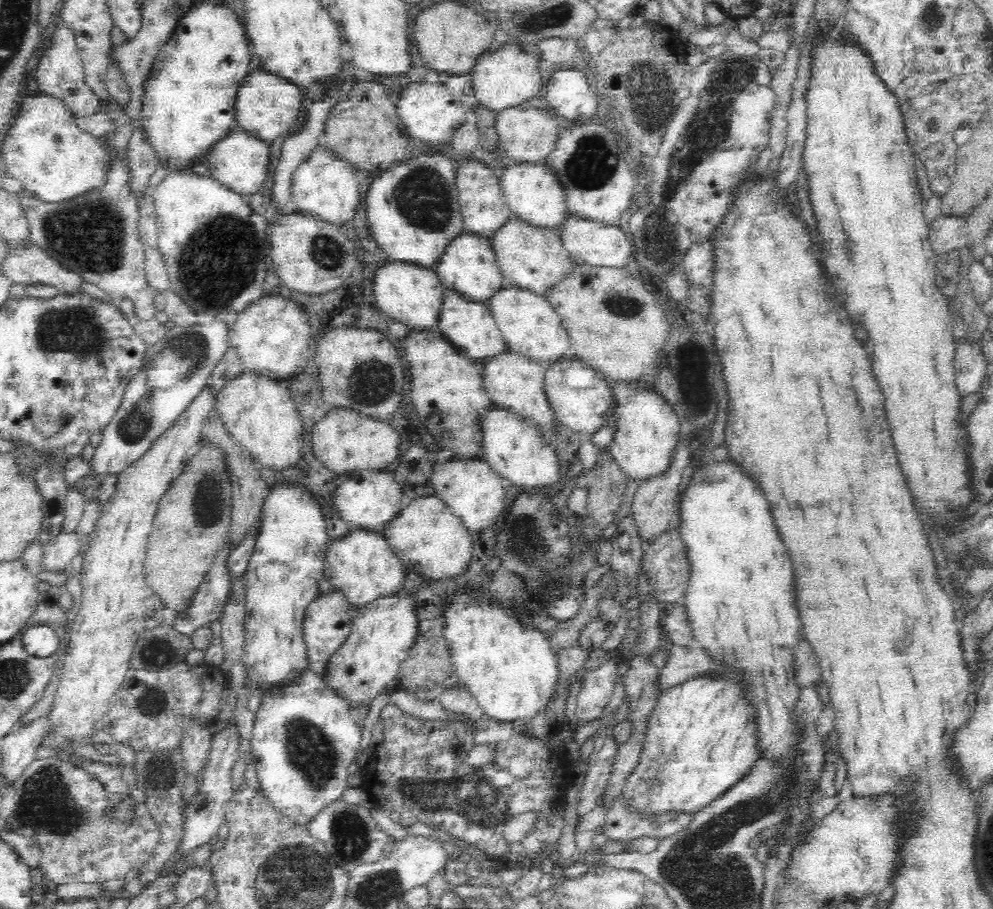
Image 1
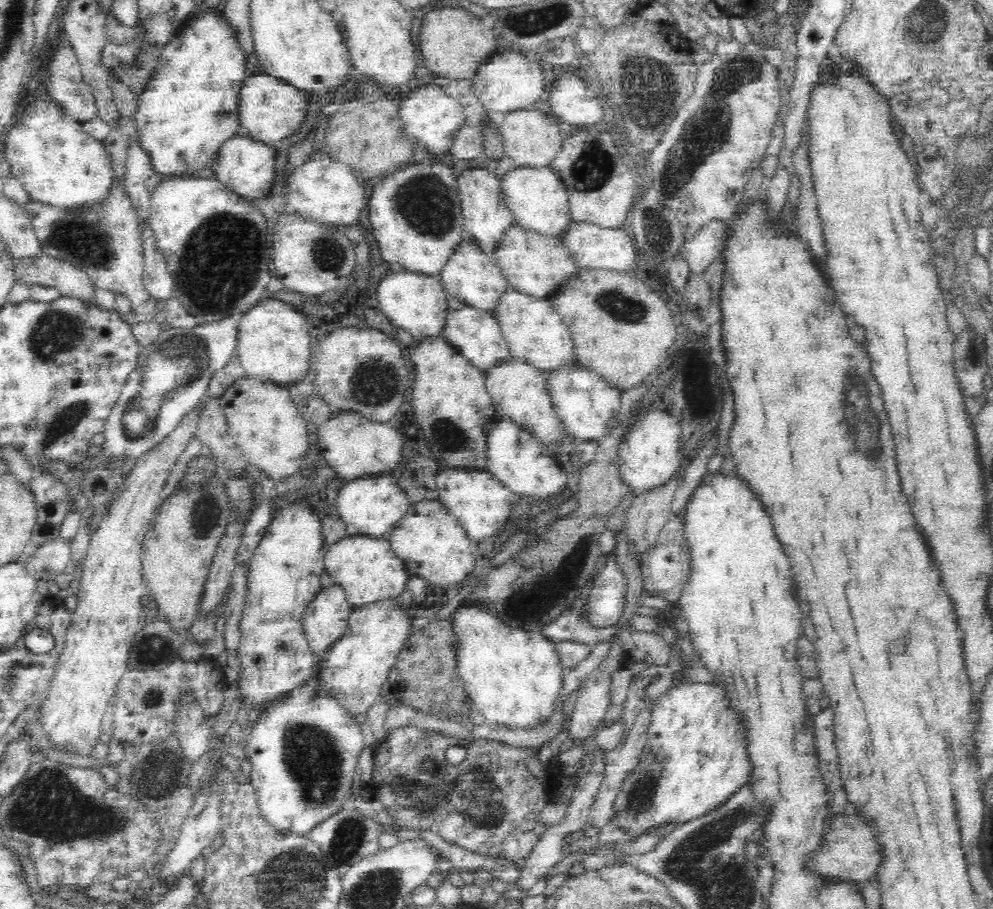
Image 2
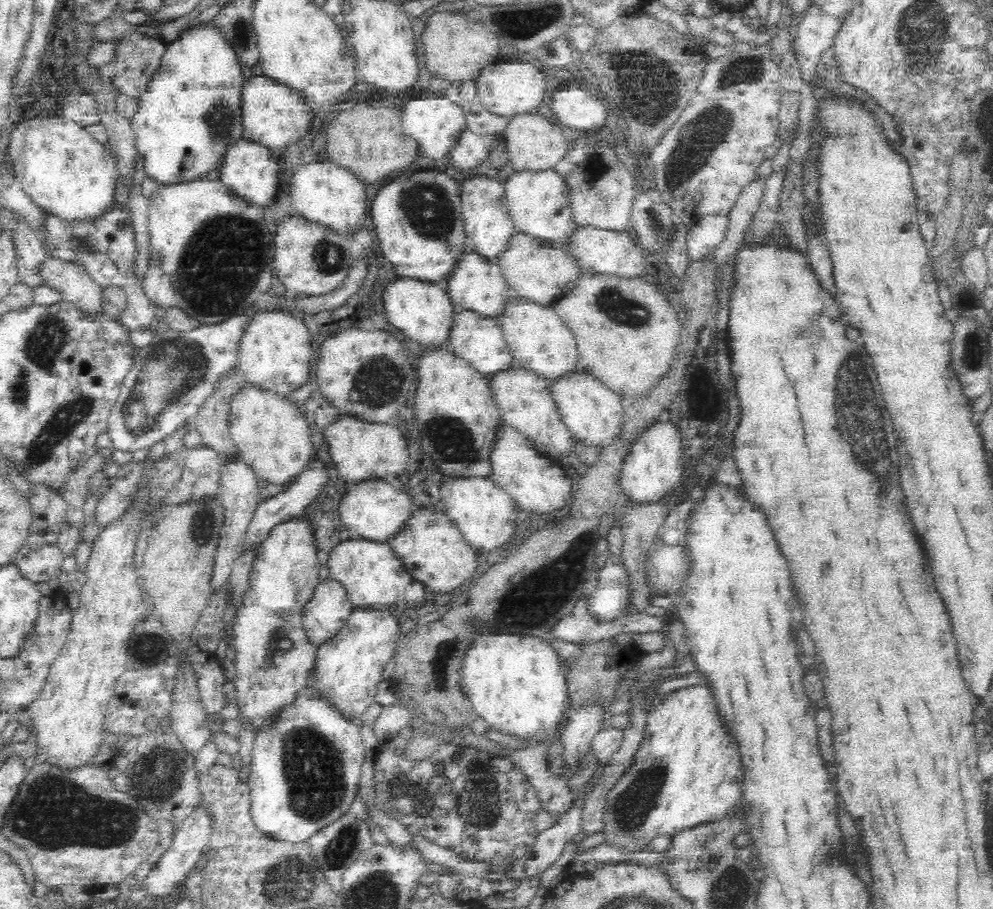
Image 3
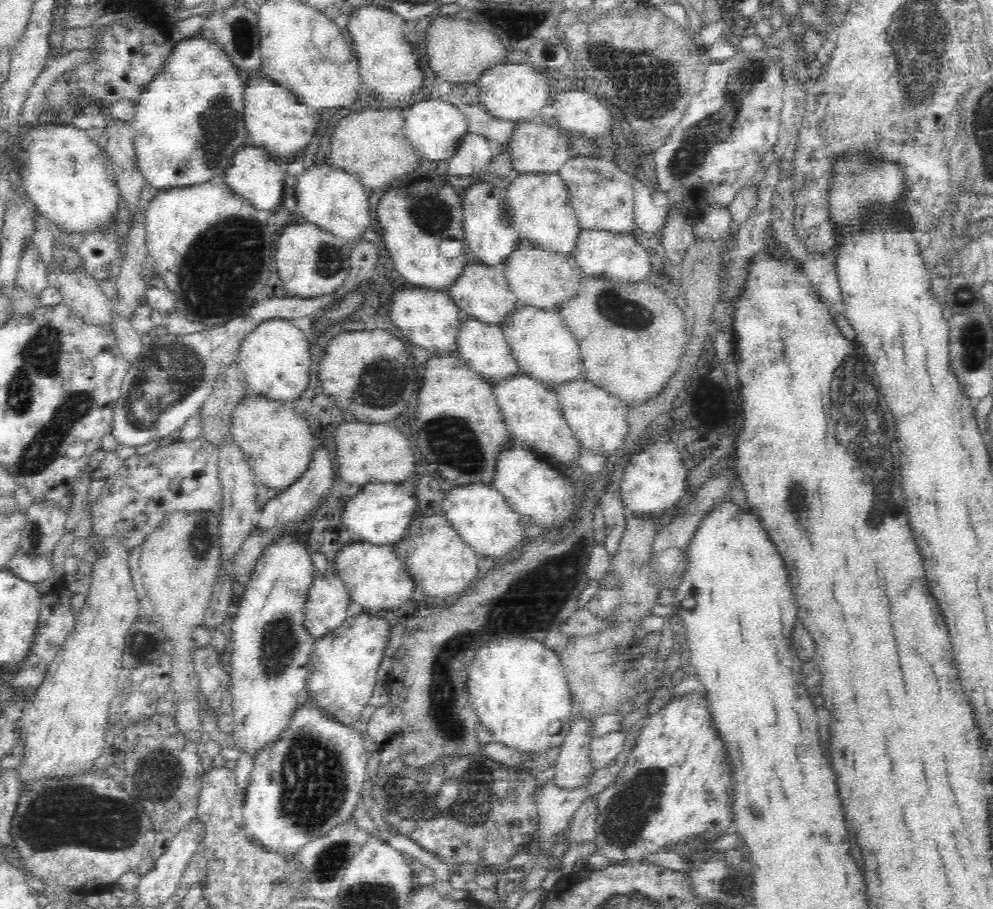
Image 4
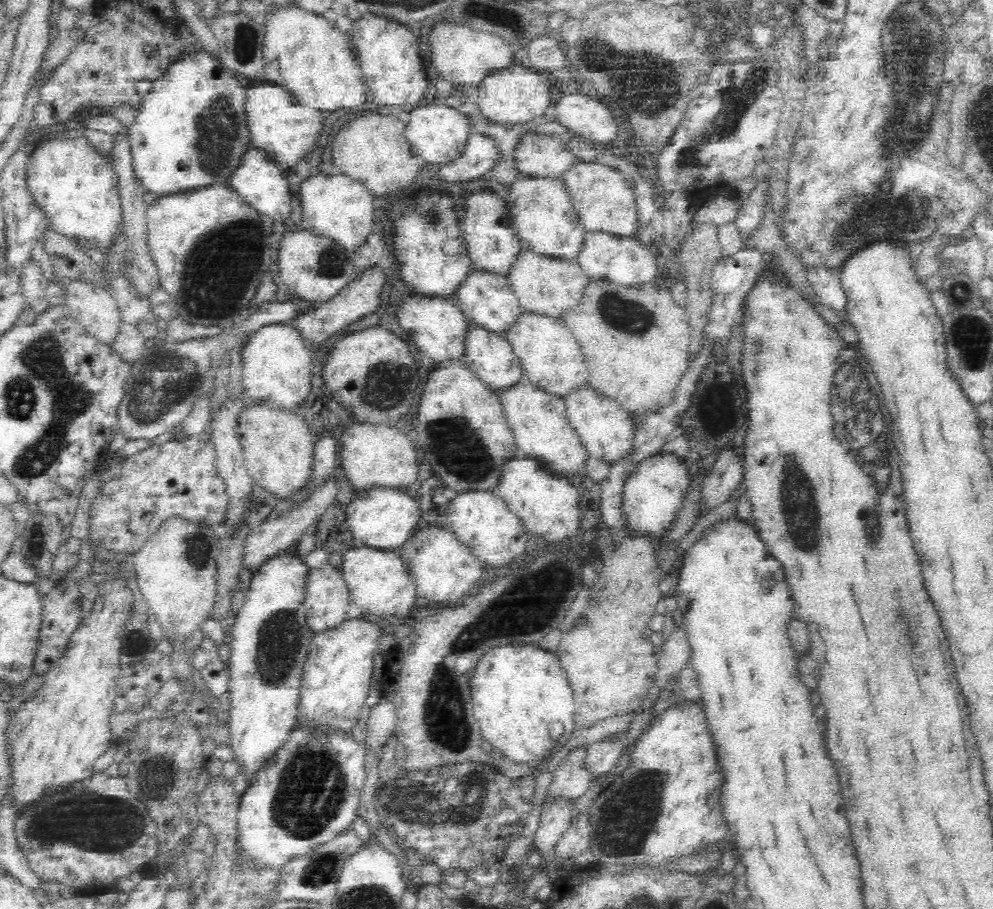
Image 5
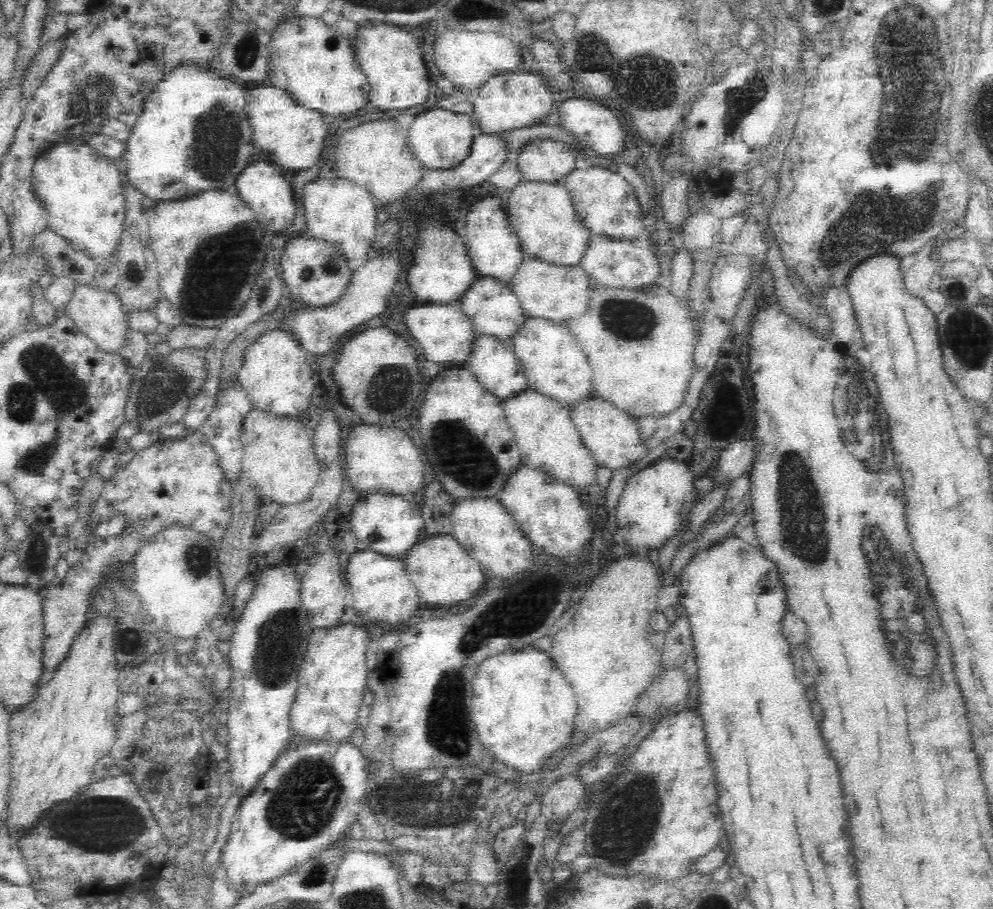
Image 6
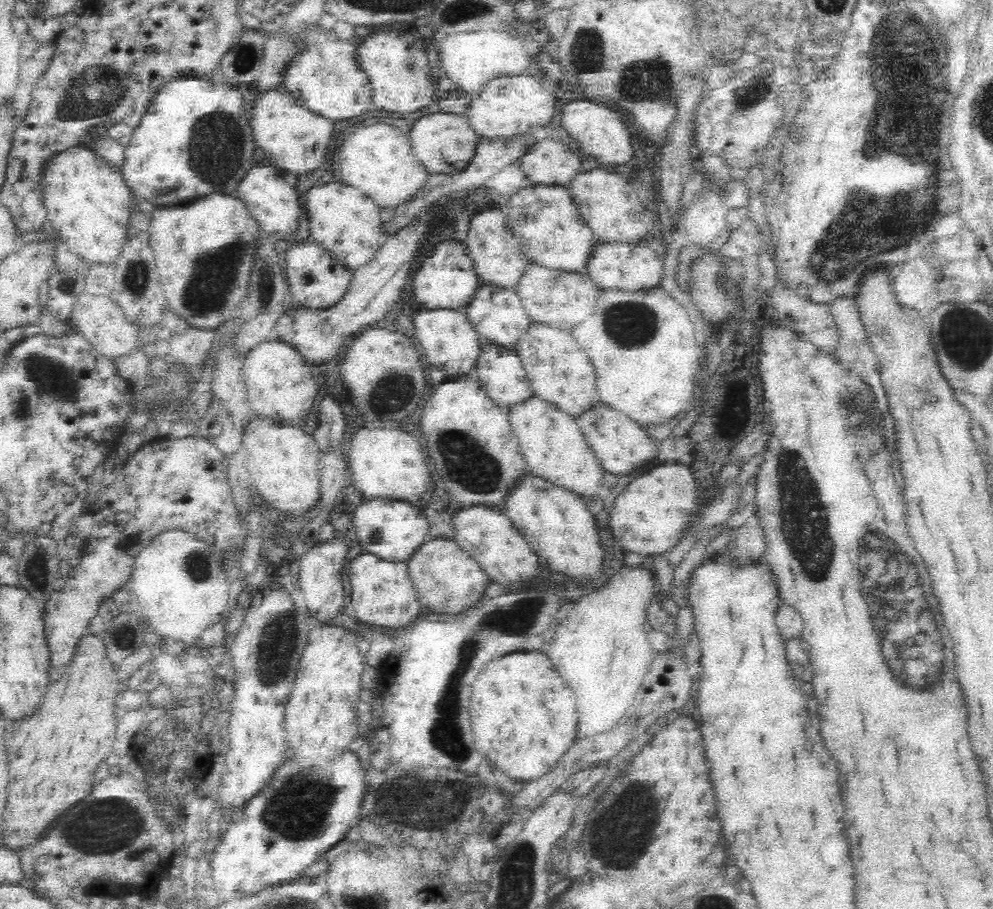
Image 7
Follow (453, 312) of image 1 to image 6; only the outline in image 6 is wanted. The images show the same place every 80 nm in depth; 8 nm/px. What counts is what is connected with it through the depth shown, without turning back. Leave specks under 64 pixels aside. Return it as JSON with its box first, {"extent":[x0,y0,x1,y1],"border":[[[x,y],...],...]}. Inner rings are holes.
{"extent":[463,336,529,403],"border":[[[477,336],[474,340],[474,352],[463,368],[472,371],[484,390],[495,396],[501,403],[512,396],[522,394],[529,388],[526,375],[520,366],[520,361],[513,353],[513,345],[510,342],[495,340],[490,336]]]}

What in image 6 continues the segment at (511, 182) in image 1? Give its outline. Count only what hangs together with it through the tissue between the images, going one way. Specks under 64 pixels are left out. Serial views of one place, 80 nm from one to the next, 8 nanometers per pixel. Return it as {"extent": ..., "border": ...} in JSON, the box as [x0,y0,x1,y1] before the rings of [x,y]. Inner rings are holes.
{"extent":[503,180,591,266],"border":[[[563,180],[559,182],[520,181],[503,191],[505,217],[517,234],[526,258],[535,258],[554,266],[580,265],[588,248],[591,232],[574,208]]]}

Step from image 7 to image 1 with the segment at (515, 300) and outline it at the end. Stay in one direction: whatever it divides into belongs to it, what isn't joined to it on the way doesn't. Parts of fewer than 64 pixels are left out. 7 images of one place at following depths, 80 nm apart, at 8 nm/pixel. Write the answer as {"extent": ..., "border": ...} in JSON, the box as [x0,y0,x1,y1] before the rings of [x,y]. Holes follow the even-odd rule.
{"extent":[435,232,507,306],"border":[[[463,232],[450,242],[435,272],[445,290],[451,290],[460,294],[460,297],[480,305],[489,306],[498,290],[502,290],[507,285],[501,270],[497,267],[490,241],[478,238],[472,233]]]}

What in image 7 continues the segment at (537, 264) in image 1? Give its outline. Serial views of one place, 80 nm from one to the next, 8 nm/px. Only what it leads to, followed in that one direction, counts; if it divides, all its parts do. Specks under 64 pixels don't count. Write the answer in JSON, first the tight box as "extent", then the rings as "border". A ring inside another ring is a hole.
{"extent":[514,264,600,332],"border":[[[530,264],[526,268],[514,289],[533,323],[544,323],[550,328],[571,332],[590,314],[594,314],[600,298],[600,287],[592,284],[585,271],[564,272],[537,264]]]}

